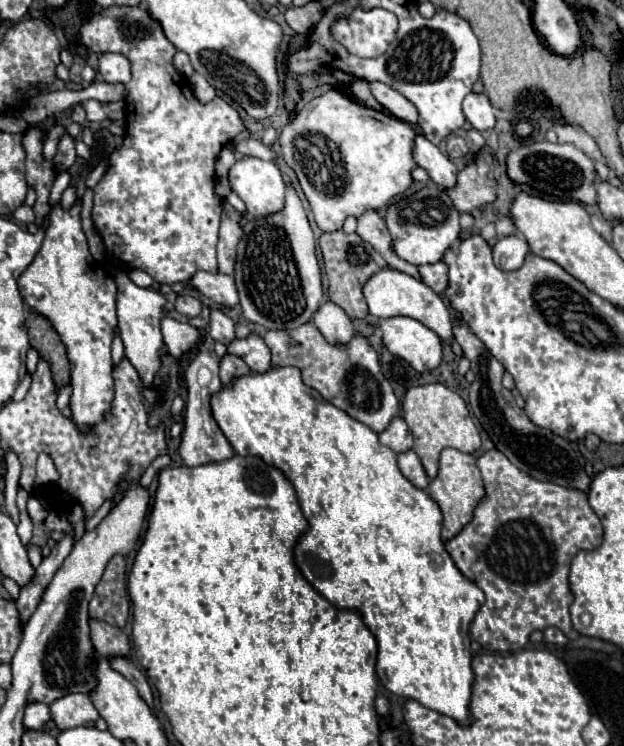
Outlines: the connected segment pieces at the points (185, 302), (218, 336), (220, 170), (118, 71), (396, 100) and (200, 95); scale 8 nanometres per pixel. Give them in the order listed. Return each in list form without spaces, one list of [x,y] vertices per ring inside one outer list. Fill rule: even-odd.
[[[184,294],[184,296],[178,296],[176,302],[174,302],[178,314],[182,316],[198,316],[200,310],[202,310],[202,304],[198,298],[190,296],[190,294]]]
[[[210,306],[210,334],[214,340],[230,344],[234,340],[234,320],[228,318],[222,308]]]
[[[222,152],[222,154],[218,156],[218,160],[216,160],[216,174],[218,174],[220,178],[228,178],[228,172],[230,172],[230,168],[234,166],[234,162],[236,162],[236,158],[234,158],[232,152]]]
[[[102,54],[100,56],[100,74],[106,82],[122,82],[126,84],[130,80],[130,62],[122,54]]]
[[[368,82],[372,96],[396,118],[408,122],[408,124],[416,124],[418,120],[418,112],[414,108],[414,104],[410,100],[406,100],[400,92],[392,90],[388,84],[382,82]]]
[[[194,72],[194,94],[200,102],[210,102],[216,96],[216,90],[208,84],[208,80],[204,80],[204,76]]]

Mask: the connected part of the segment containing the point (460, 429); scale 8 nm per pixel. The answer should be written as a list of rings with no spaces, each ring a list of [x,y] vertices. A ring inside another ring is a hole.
[[[424,384],[424,386],[408,388],[402,400],[402,412],[404,412],[402,418],[406,420],[414,436],[414,452],[422,460],[424,470],[430,478],[434,478],[438,472],[438,458],[442,448],[452,446],[468,454],[480,448],[480,436],[470,418],[466,402],[444,384]]]

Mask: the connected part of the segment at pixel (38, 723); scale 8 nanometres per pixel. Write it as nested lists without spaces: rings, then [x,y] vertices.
[[[34,702],[24,712],[24,728],[26,730],[40,730],[50,720],[50,710],[42,702]]]

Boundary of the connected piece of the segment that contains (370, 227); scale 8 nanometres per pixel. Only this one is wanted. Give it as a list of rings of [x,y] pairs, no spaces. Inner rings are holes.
[[[368,210],[364,212],[360,218],[358,218],[358,228],[356,228],[356,234],[366,240],[368,244],[372,244],[372,248],[376,252],[382,254],[382,258],[386,260],[386,264],[390,268],[396,268],[400,272],[406,272],[414,278],[420,278],[418,274],[418,268],[414,264],[408,264],[404,260],[400,260],[394,250],[392,250],[392,238],[388,234],[388,228],[384,224],[384,220],[380,218],[380,214],[376,210]]]

